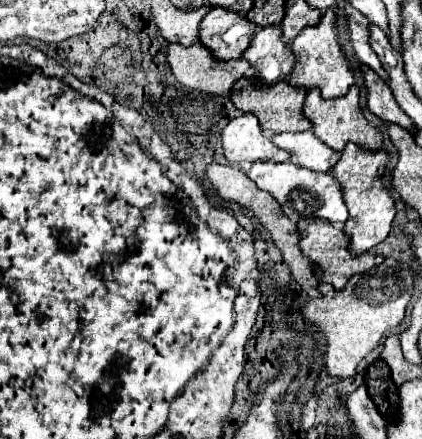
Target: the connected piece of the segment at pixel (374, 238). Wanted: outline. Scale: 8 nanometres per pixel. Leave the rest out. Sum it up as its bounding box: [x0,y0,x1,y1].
[332,142,396,256]

